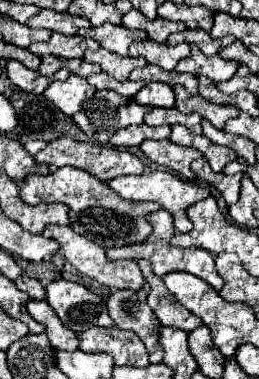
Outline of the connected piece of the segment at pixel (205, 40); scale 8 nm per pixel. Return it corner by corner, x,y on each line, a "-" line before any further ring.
185,29
183,33
171,33
167,39
167,45
177,45
177,43
195,43
205,55
215,55
219,53
221,47
233,43
233,37
223,37
223,39
213,39
207,31
203,29

